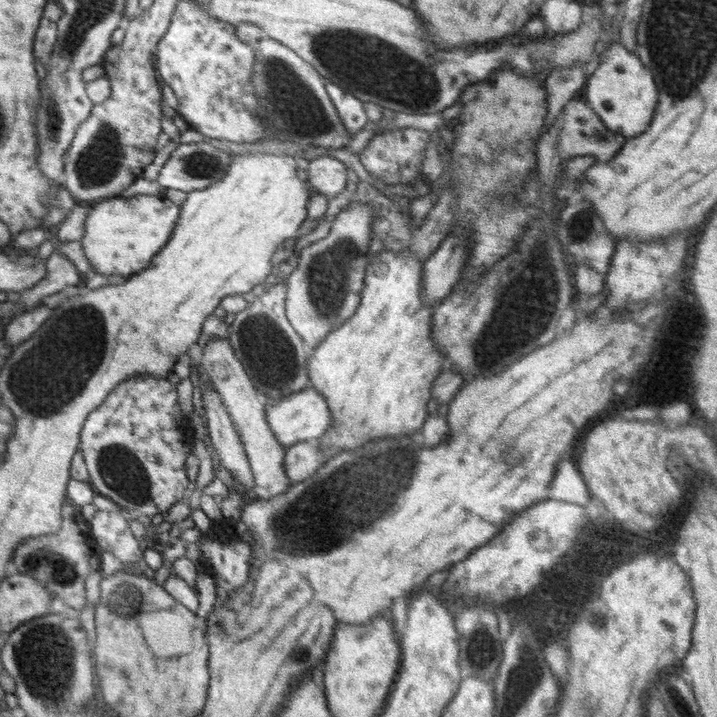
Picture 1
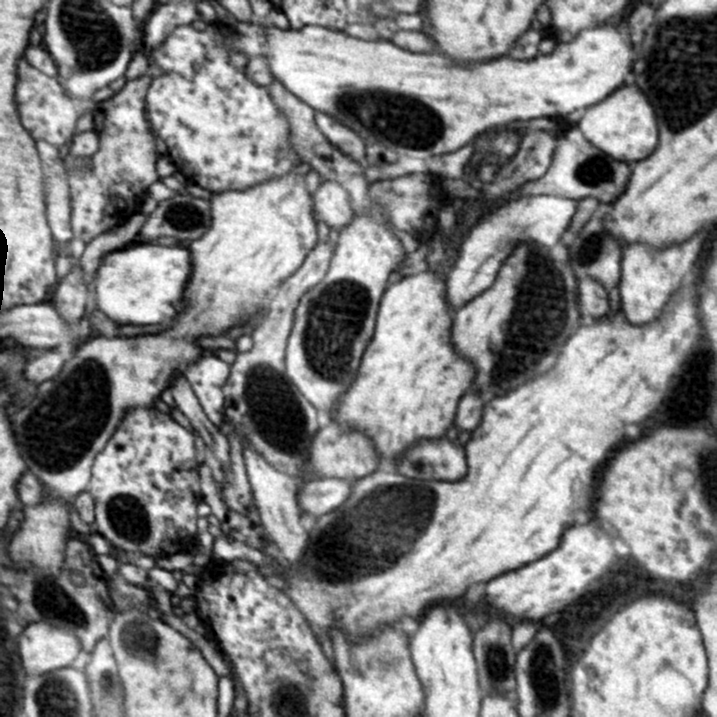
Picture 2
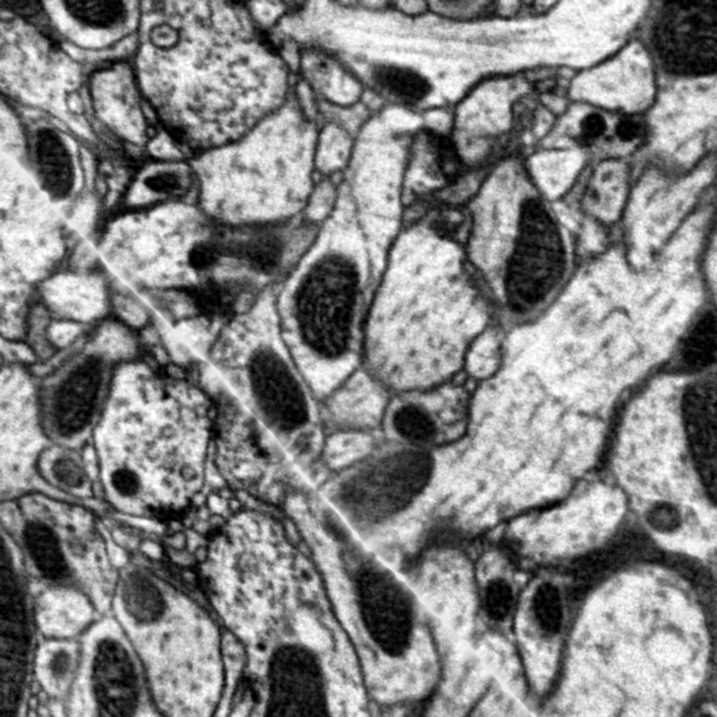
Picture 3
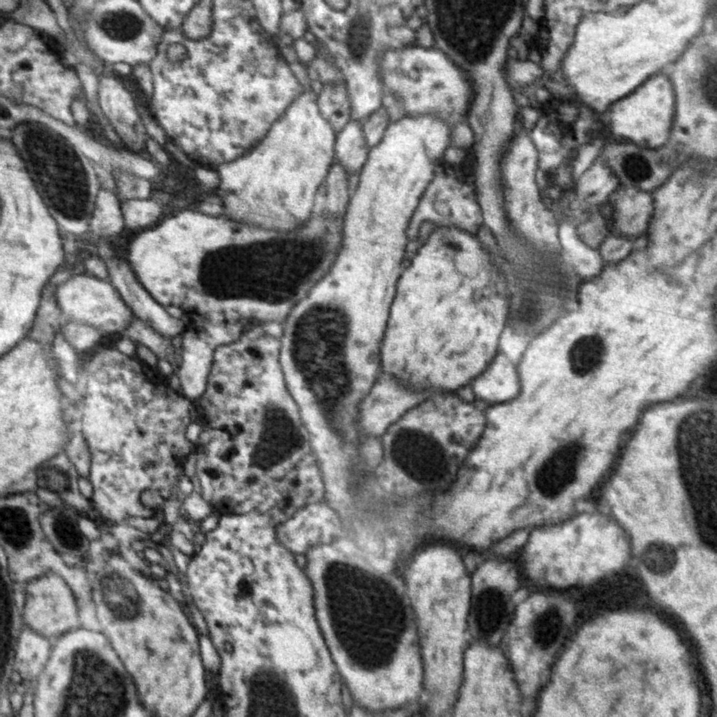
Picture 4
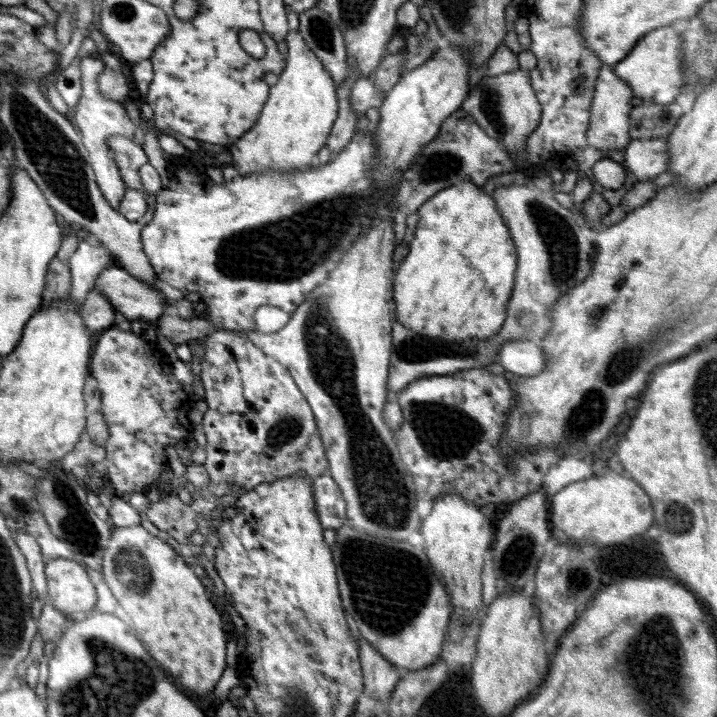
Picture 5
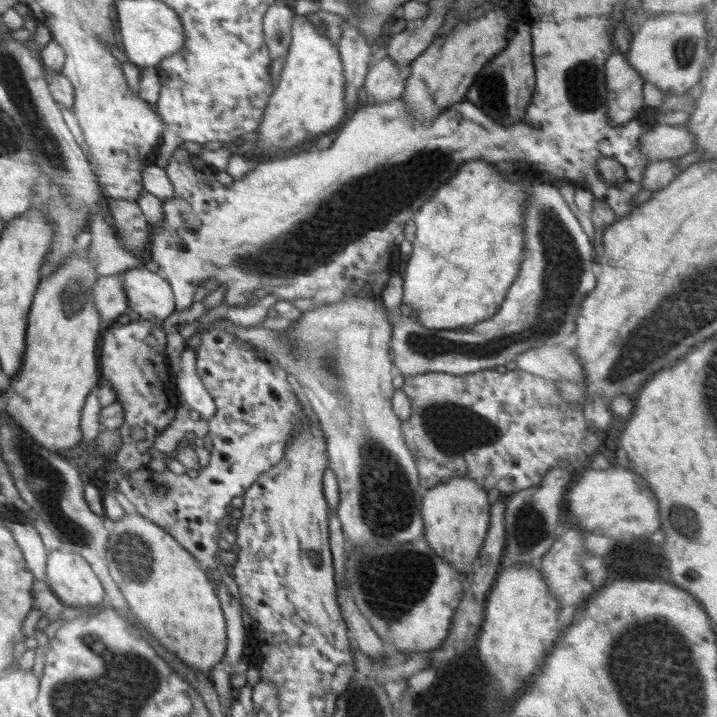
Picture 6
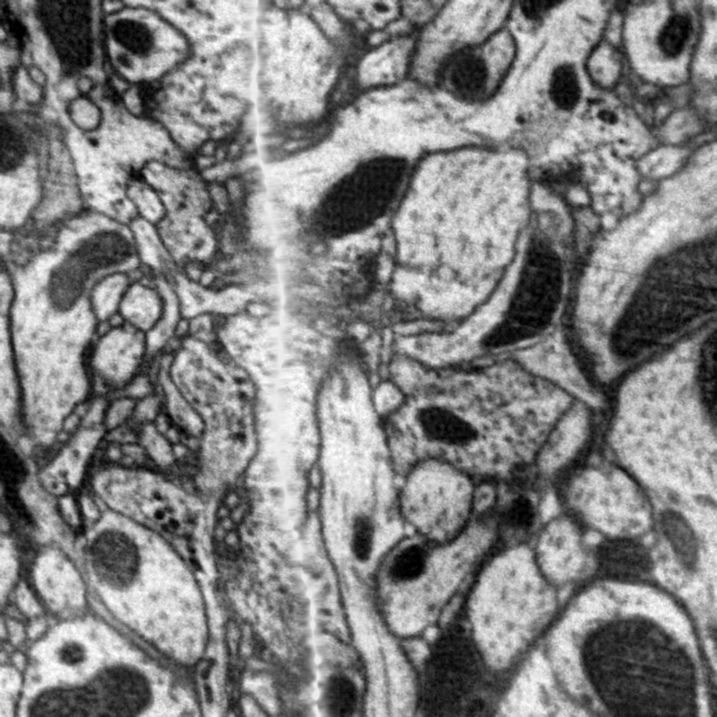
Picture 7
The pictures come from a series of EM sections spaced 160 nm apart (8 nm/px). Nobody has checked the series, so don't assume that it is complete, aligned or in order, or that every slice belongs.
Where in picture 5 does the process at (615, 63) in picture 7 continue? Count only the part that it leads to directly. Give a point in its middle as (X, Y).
(609, 127)

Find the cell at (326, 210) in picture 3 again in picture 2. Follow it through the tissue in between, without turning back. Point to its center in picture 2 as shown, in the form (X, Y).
(267, 409)

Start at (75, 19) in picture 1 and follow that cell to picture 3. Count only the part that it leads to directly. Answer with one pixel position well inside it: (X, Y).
(91, 10)

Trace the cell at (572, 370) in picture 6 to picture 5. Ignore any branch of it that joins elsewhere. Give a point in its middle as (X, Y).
(526, 358)

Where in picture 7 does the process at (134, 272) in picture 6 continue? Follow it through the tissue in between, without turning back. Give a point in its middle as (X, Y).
(143, 308)

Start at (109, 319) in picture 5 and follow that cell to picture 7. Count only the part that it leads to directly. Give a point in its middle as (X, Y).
(106, 297)

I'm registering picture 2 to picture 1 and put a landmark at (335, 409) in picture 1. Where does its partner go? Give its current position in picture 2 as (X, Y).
(339, 454)

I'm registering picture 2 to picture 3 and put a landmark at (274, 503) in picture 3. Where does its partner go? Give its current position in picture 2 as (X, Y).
(270, 532)

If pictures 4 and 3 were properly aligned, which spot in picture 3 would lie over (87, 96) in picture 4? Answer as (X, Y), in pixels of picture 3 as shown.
(77, 80)

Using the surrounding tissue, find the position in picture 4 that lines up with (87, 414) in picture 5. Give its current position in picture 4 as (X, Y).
(79, 426)

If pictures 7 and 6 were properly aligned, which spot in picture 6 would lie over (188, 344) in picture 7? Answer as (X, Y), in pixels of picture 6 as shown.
(207, 333)

